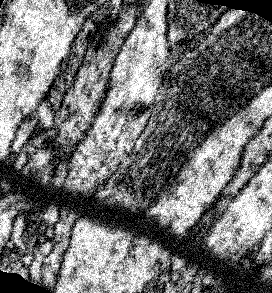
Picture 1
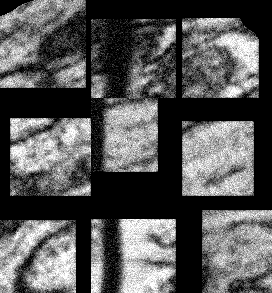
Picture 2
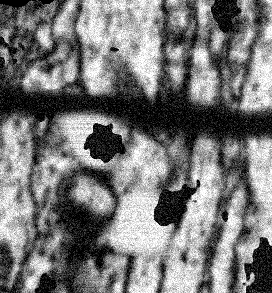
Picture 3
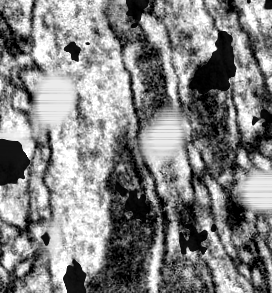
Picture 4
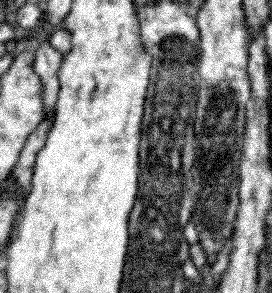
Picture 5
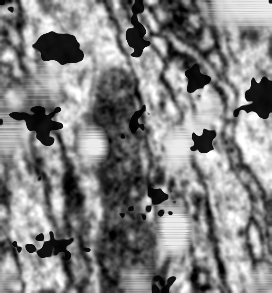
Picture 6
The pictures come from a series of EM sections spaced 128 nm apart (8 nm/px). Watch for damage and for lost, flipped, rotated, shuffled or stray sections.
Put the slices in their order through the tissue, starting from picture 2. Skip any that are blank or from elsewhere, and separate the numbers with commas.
2, 5, 4, 1, 6, 3

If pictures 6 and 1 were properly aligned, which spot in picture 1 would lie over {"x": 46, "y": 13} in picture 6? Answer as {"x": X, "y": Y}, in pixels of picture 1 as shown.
{"x": 115, "y": 280}

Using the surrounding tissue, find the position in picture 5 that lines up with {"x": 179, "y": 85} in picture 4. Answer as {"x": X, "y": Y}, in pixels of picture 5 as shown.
{"x": 195, "y": 100}

